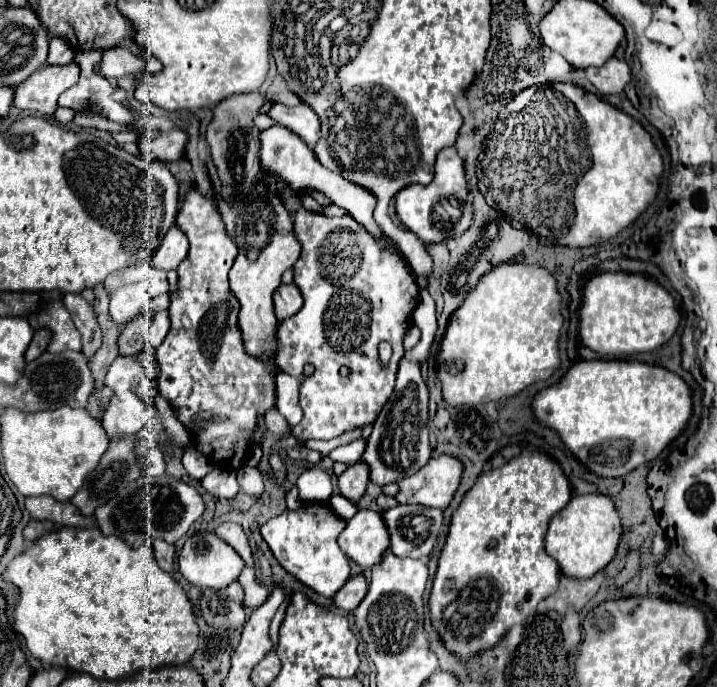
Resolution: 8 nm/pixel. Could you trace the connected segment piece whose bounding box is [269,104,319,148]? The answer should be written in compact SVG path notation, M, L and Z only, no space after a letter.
M273 104L269 116L287 130L293 130L303 142L307 142L309 148L315 148L319 140L319 118L307 104L299 104L293 108L283 104Z

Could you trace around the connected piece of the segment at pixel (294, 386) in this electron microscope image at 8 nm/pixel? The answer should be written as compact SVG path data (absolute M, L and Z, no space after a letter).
M285 372L277 374L277 410L285 416L285 420L295 426L301 422L303 412L299 406L299 386L302 380L289 376Z

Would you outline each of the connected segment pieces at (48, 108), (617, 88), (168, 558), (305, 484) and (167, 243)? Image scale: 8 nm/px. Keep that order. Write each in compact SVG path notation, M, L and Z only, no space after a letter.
M73 62L65 66L45 66L21 82L21 86L15 86L13 106L33 110L43 116L53 116L59 94L77 84L77 78L79 68Z
M609 58L601 68L585 68L585 76L601 94L621 94L631 80L631 70L625 60Z
M153 540L153 548L155 548L155 558L159 562L159 566L167 572L173 572L173 554L175 548L163 540Z
M319 462L311 468L305 468L297 480L297 488L299 488L299 496L303 500L327 500L331 498L333 492L333 484L331 484L331 476L327 472L327 468Z
M173 224L169 228L169 232L165 234L161 246L157 248L157 252L147 260L153 268L159 268L159 270L165 270L165 272L171 272L175 270L187 256L189 252L189 242L187 242L187 236Z

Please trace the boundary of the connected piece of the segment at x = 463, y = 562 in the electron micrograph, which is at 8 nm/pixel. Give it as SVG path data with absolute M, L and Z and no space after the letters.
M525 450L519 458L507 462L503 468L481 474L461 500L459 508L453 512L429 596L429 612L431 624L441 636L445 648L455 654L461 664L469 664L483 650L493 648L513 624L519 624L527 616L535 614L537 604L557 592L559 566L545 552L543 538L549 518L565 508L569 500L571 486L561 468L539 452Z

